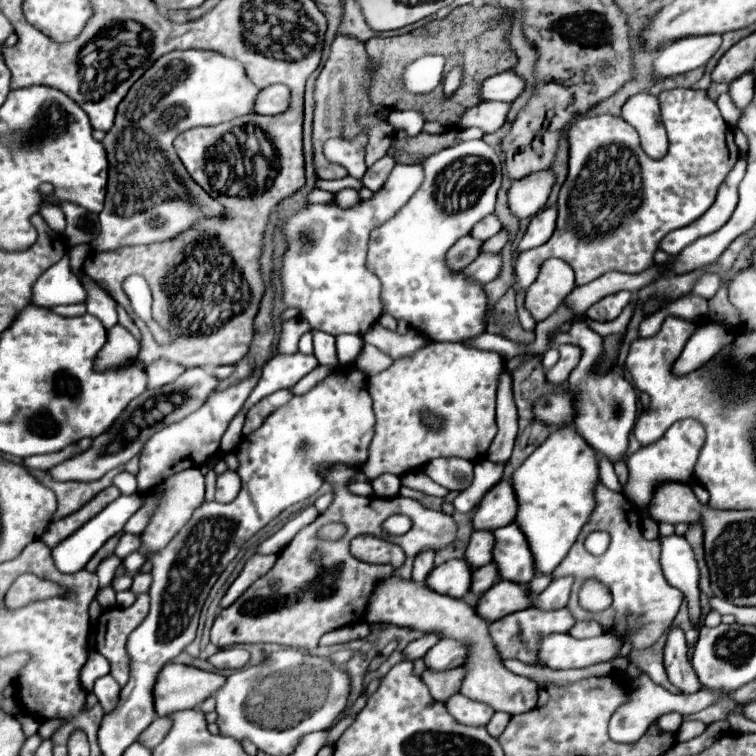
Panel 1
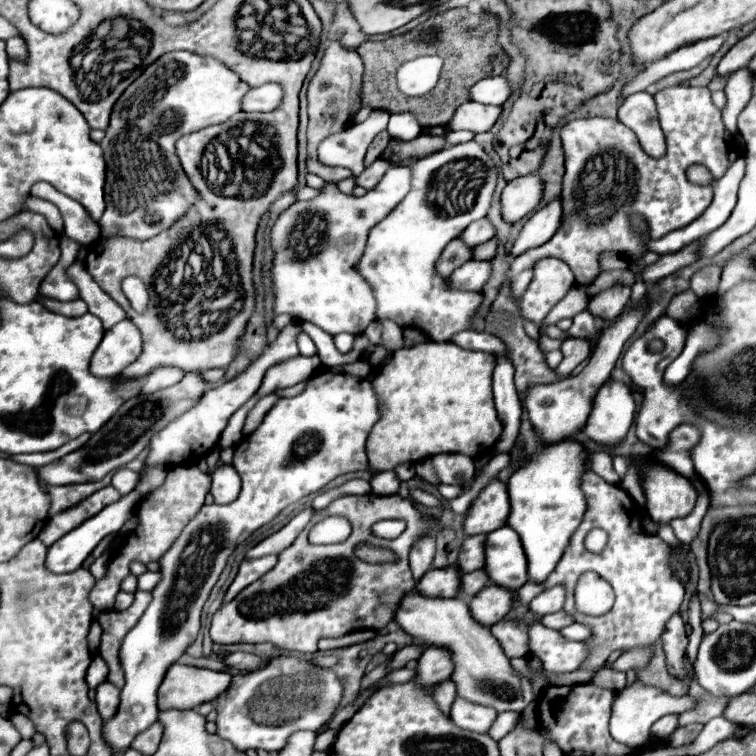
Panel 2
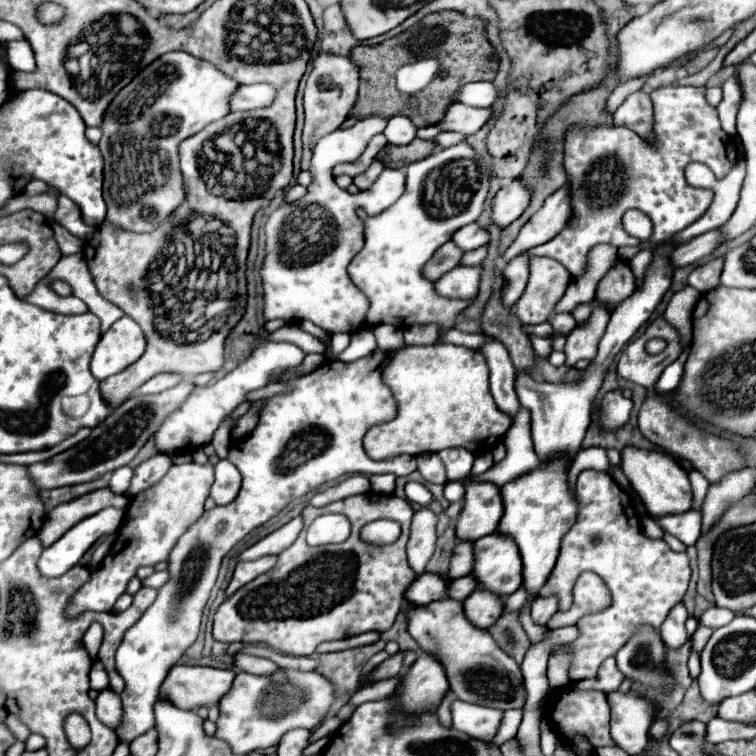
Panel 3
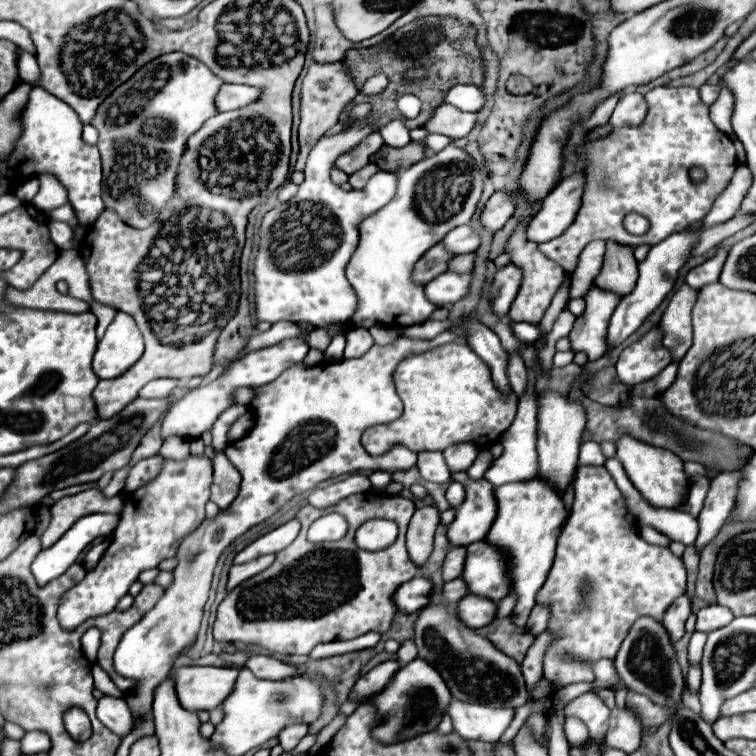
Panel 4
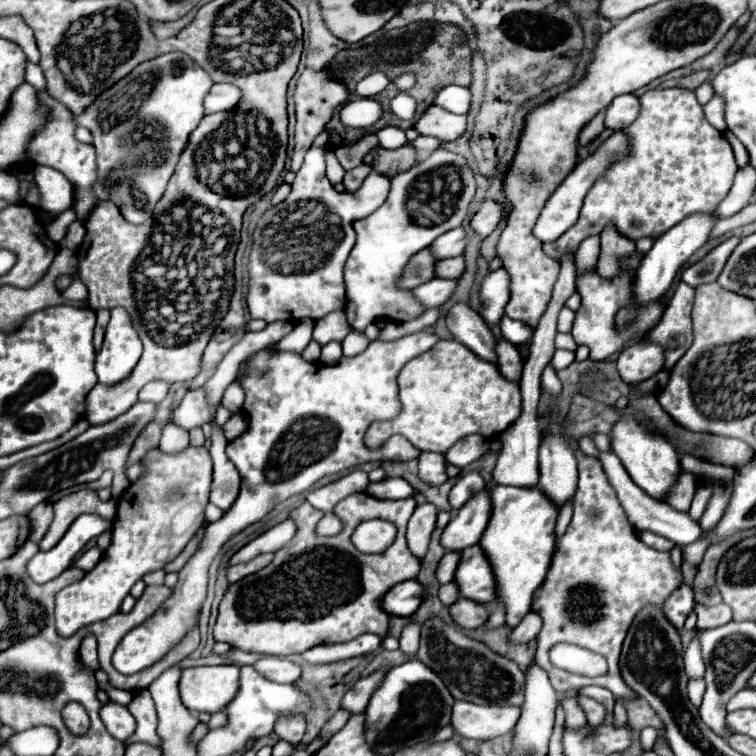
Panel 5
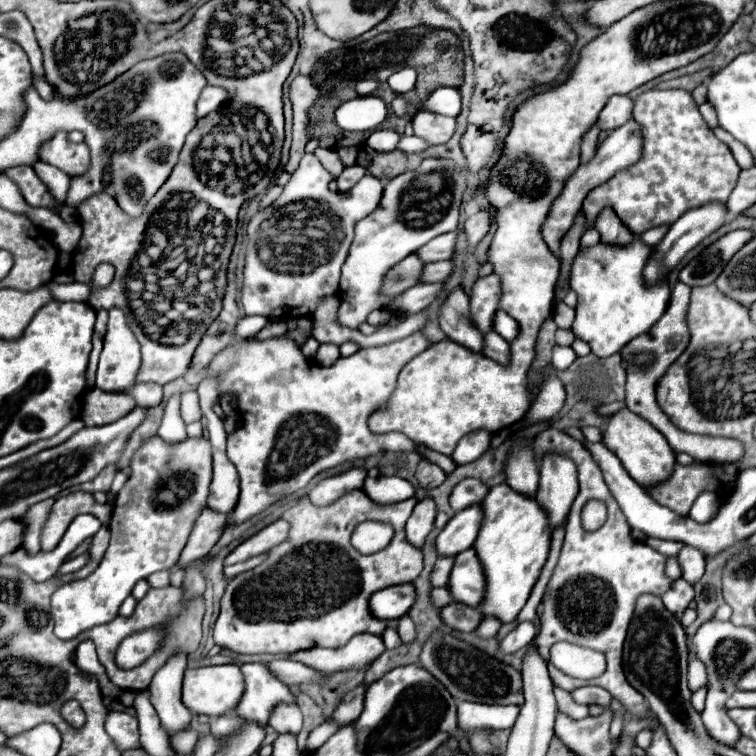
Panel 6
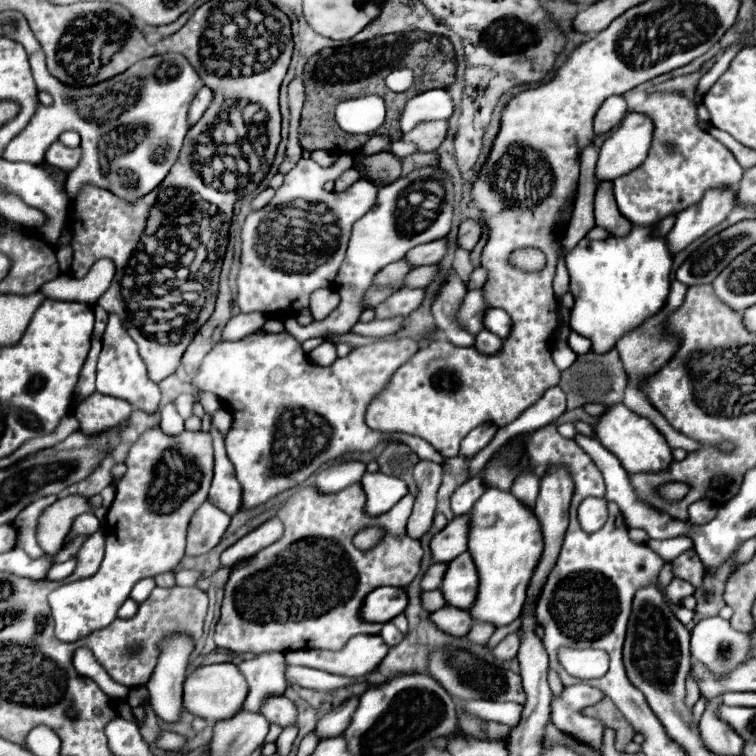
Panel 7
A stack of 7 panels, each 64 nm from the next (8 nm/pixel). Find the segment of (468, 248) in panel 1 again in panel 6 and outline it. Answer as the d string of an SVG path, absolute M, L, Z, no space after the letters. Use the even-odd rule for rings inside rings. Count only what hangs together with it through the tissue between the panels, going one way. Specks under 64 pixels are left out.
M410 254L408 258L404 258L398 266L394 266L388 272L382 292L386 296L398 296L406 288L420 284L422 270L424 270L424 262L418 258L418 254Z

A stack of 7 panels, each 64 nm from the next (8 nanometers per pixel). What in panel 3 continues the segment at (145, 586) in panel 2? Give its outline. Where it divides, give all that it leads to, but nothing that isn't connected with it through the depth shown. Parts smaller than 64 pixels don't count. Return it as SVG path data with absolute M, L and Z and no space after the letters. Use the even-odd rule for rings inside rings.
M164 570L164 572L154 572L152 576L148 576L148 578L144 578L142 580L142 586L148 586L148 588L162 588L164 586L164 582L168 582L168 572Z

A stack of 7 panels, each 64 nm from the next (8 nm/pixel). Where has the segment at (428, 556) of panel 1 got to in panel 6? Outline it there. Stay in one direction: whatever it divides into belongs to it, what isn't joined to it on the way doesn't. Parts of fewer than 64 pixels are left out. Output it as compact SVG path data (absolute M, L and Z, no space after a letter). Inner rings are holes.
M426 498L416 504L416 508L406 524L406 538L408 538L408 542L412 542L414 548L422 550L424 540L434 526L434 518L436 518L436 504L432 500Z

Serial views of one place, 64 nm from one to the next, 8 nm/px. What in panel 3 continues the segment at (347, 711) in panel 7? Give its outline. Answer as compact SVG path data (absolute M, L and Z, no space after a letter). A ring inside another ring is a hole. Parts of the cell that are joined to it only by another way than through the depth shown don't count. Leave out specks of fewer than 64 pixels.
M398 652L398 654L390 656L388 660L384 660L384 662L370 674L372 682L384 680L384 678L390 678L390 676L400 674L400 672L402 672L402 660L404 660L404 654L402 654L402 652Z

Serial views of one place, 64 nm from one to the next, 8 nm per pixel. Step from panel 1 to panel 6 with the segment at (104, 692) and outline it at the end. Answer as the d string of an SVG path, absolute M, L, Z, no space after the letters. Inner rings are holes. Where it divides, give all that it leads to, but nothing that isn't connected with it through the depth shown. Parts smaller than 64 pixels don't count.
M110 710L108 712L106 732L122 752L140 746L140 742L138 742L138 720L124 710Z

